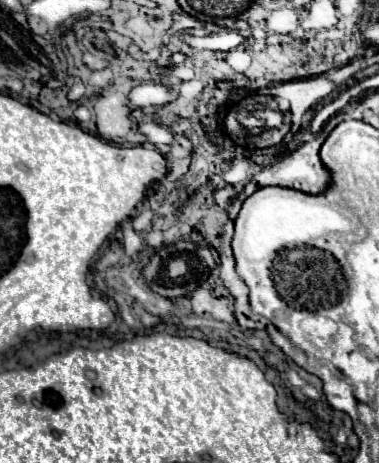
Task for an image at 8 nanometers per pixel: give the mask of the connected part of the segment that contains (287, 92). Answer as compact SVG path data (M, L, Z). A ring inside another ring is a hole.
M348 64L344 68L336 68L336 70L324 72L320 76L284 82L284 84L272 88L272 94L290 100L292 128L300 130L300 118L310 110L310 106L320 102L322 98L330 96L334 90L338 90L348 78L354 76L354 72L356 72L354 64Z

